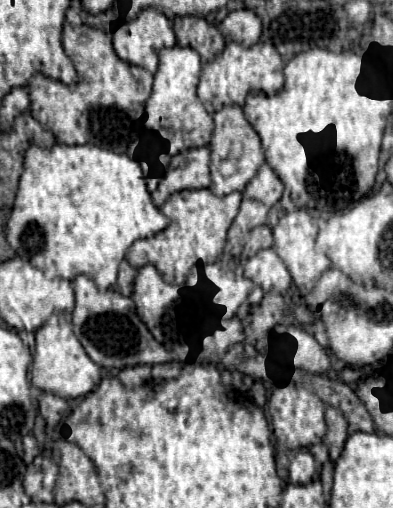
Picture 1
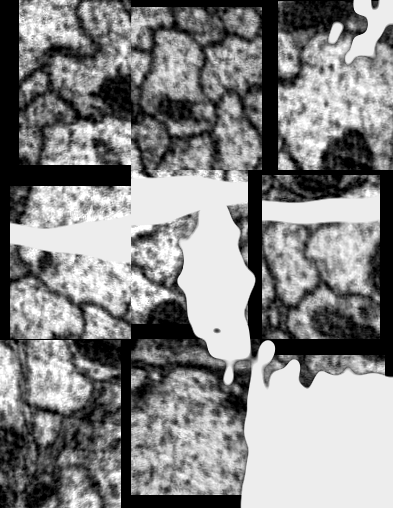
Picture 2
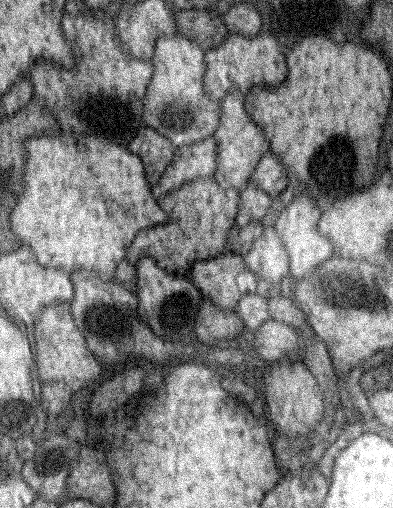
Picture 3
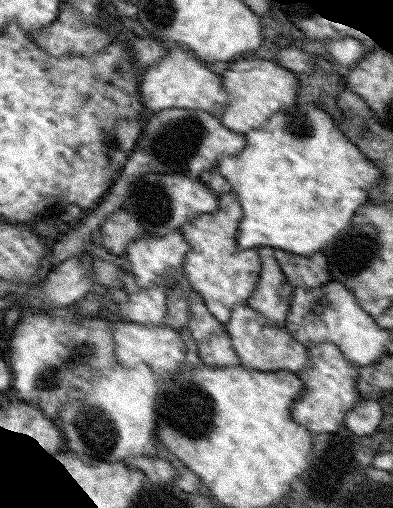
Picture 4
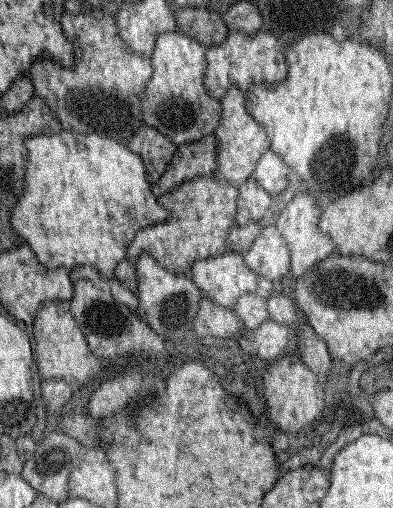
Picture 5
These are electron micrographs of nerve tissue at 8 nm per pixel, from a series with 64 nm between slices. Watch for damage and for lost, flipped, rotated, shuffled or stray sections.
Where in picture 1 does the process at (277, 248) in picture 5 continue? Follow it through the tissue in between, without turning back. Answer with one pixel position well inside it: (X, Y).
(265, 268)

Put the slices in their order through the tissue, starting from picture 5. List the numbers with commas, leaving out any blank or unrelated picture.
5, 3, 2, 4, 1

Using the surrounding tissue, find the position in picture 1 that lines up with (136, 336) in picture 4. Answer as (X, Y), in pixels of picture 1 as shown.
(298, 260)

